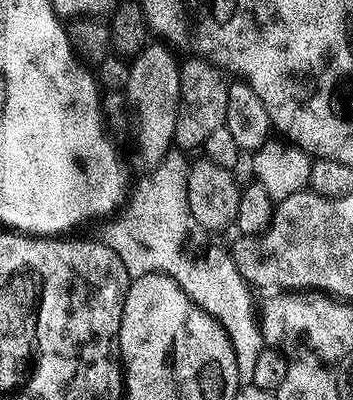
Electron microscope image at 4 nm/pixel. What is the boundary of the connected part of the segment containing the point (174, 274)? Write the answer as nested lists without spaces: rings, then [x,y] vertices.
[[[172,149],[160,163],[154,164],[152,173],[148,179],[140,181],[137,193],[132,194],[129,204],[131,207],[126,211],[123,220],[115,223],[107,231],[105,242],[117,257],[125,265],[125,269],[132,277],[137,275],[167,275],[192,301],[205,312],[211,315],[223,327],[233,345],[233,353],[237,361],[237,373],[240,384],[250,384],[253,377],[253,364],[257,361],[257,353],[261,353],[265,346],[263,342],[263,329],[260,316],[255,313],[255,303],[251,300],[252,288],[241,277],[237,265],[233,261],[230,250],[224,247],[191,247],[191,231],[195,227],[195,219],[189,209],[187,200],[187,169],[189,159],[182,150]]]

